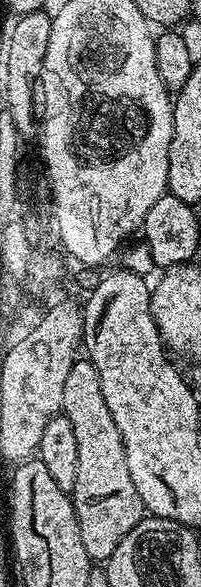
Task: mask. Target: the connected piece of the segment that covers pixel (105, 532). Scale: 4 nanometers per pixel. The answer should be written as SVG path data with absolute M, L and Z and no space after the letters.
M80 357L69 370L61 414L73 425L73 434L77 436L77 485L69 494L81 529L81 545L85 545L85 553L92 561L106 561L145 517L145 508L133 477L129 477L125 445L109 414L109 405L105 405L101 377L97 377L97 369L86 357Z

